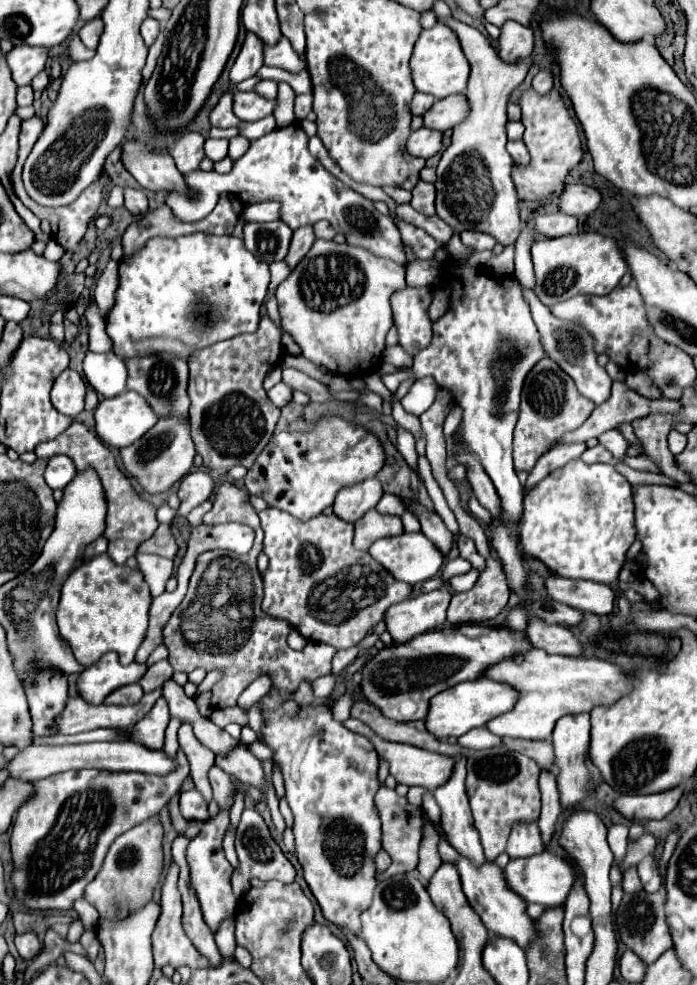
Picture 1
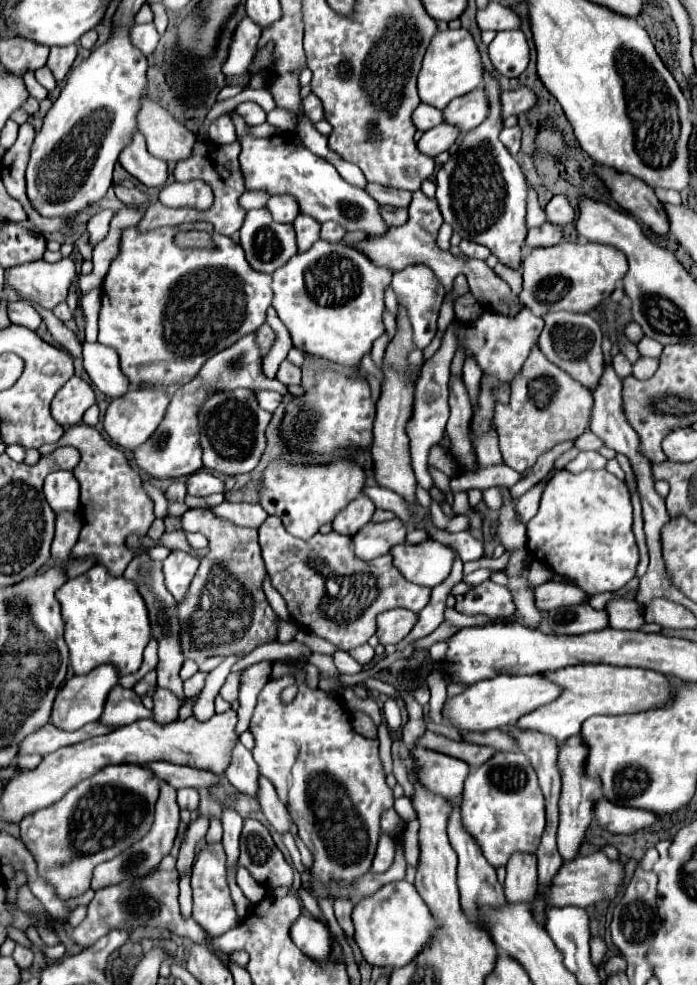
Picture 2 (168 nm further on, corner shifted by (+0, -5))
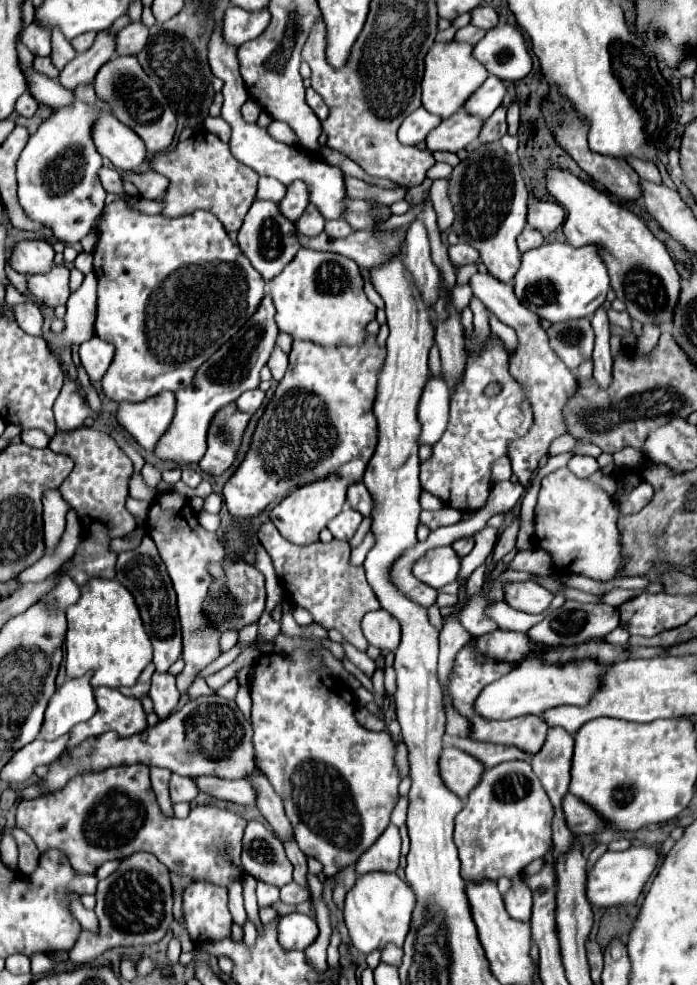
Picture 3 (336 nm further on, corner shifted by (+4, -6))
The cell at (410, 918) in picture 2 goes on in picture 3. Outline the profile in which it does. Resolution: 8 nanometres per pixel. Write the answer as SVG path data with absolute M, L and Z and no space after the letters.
M369 873L359 877L355 881L355 887L347 893L343 909L353 947L365 955L373 953L375 949L383 951L387 943L403 947L405 935L409 933L415 901L417 899L413 895L413 889L395 873Z

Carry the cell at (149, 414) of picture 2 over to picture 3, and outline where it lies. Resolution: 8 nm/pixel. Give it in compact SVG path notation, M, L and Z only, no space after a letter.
M161 391L145 401L121 401L117 407L117 423L147 451L155 447L169 427L175 413L175 395Z

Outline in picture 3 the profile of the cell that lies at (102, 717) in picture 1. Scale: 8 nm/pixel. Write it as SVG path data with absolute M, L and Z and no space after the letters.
M63 735L55 741L45 741L37 737L33 743L27 743L21 751L9 759L9 763L1 769L1 779L7 783L25 783L33 777L33 769L37 765L51 765L61 753L67 749L69 735Z

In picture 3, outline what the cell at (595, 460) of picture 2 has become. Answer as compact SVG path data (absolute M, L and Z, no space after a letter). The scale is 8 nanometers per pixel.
M573 455L567 469L571 473L575 473L577 477L591 477L593 473L599 471L599 463L597 463L597 459L593 459L589 455Z

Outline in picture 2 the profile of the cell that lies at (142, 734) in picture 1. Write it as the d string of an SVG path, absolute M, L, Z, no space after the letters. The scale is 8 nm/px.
M157 688L153 694L153 720L157 722L173 722L179 716L179 708L181 708L181 698L177 698L171 690L165 688Z

